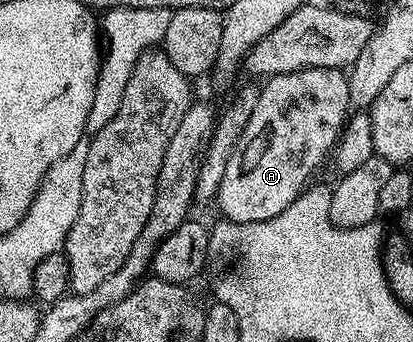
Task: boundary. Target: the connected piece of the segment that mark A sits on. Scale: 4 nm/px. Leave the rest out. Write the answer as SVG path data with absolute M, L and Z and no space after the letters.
M308 67L274 75L264 83L265 87L260 88L259 105L255 105L255 113L251 113L251 121L247 121L247 129L243 129L243 137L239 137L237 148L231 153L231 161L227 161L223 185L219 185L215 200L216 206L221 206L220 214L236 223L258 223L283 213L283 209L310 186L309 175L315 174L317 166L330 158L351 111L348 78L337 69Z

